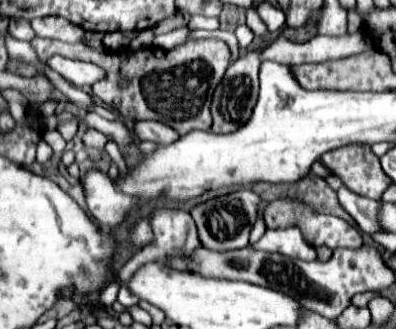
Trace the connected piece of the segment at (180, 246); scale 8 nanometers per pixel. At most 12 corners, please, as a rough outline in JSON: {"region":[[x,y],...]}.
{"region":[[156,207],[152,247],[120,269],[126,281],[148,261],[190,255],[200,247],[184,209]]}

